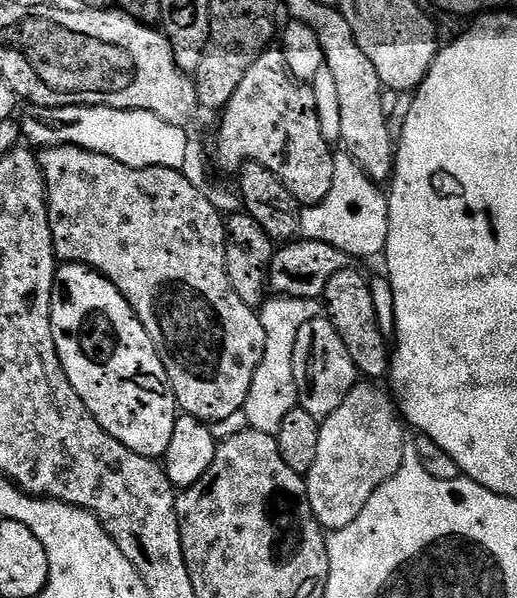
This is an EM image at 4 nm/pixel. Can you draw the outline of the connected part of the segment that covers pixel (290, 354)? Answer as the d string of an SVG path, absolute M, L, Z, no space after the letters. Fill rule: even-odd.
M269 297L259 308L263 321L263 333L267 333L267 345L263 349L263 360L255 371L255 378L248 391L244 411L233 413L223 421L210 424L212 437L216 442L233 437L251 428L257 432L276 436L283 418L297 406L297 387L294 379L295 337L299 337L299 329L307 325L307 321L322 318L323 307L316 299L286 299Z

